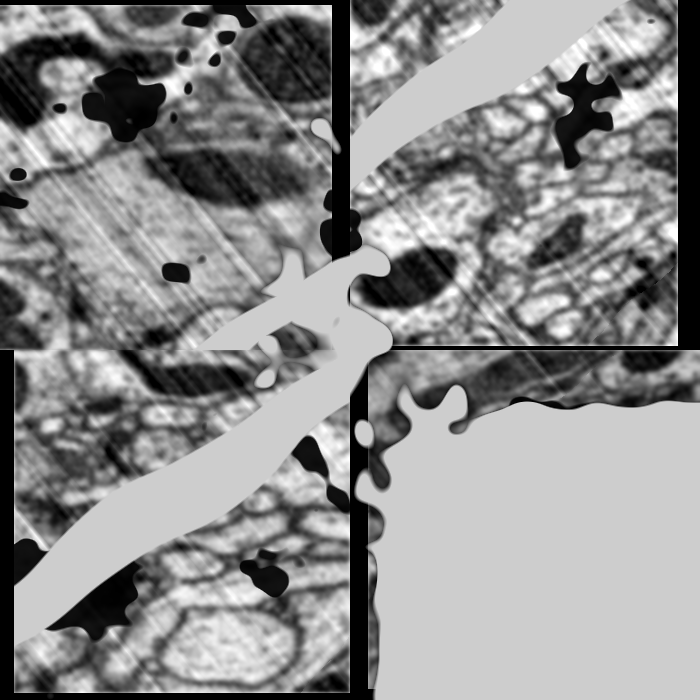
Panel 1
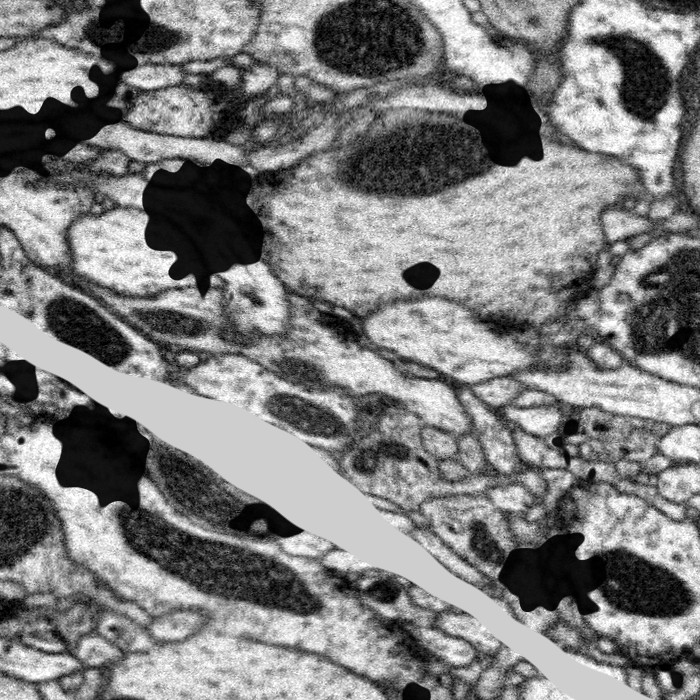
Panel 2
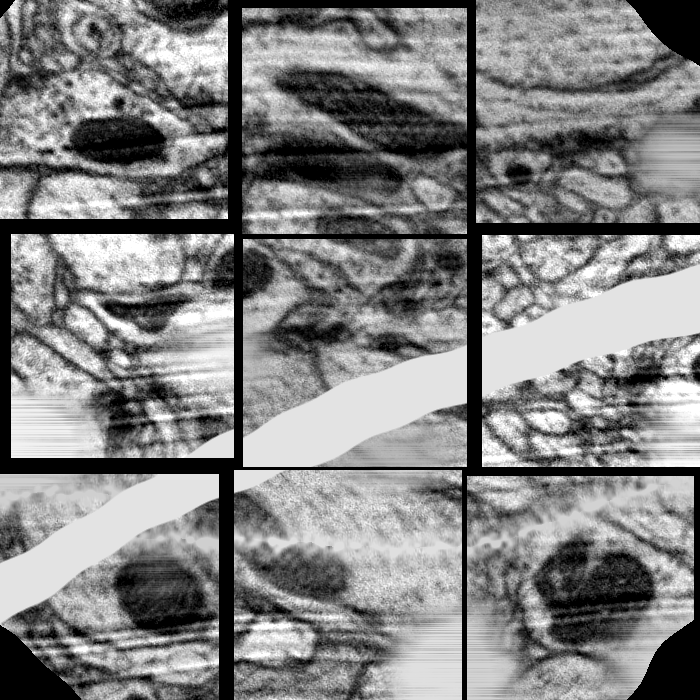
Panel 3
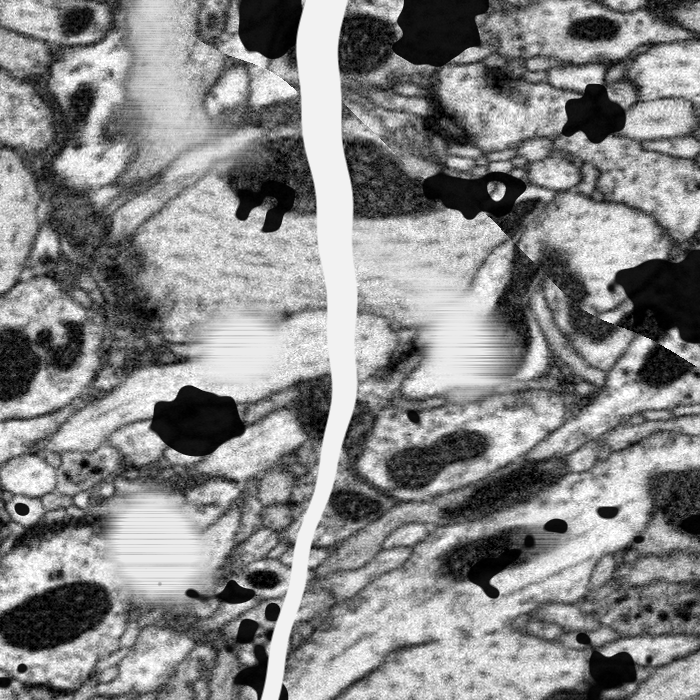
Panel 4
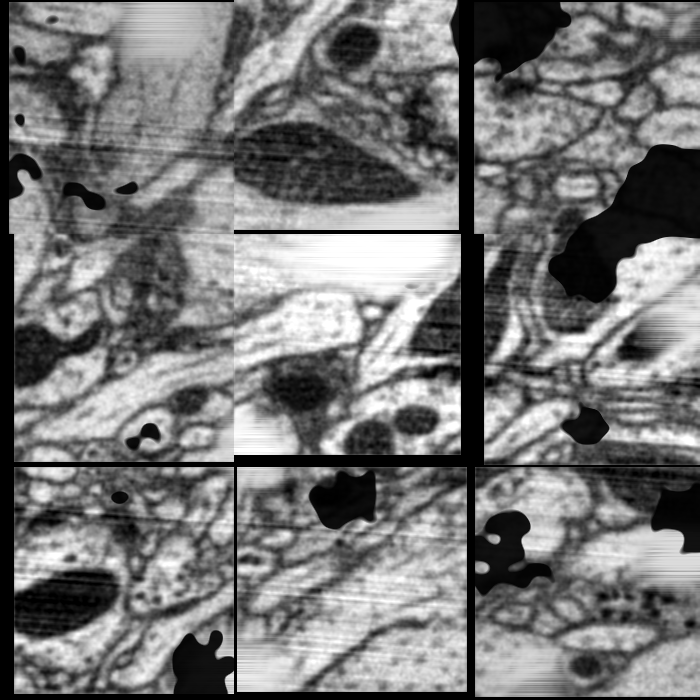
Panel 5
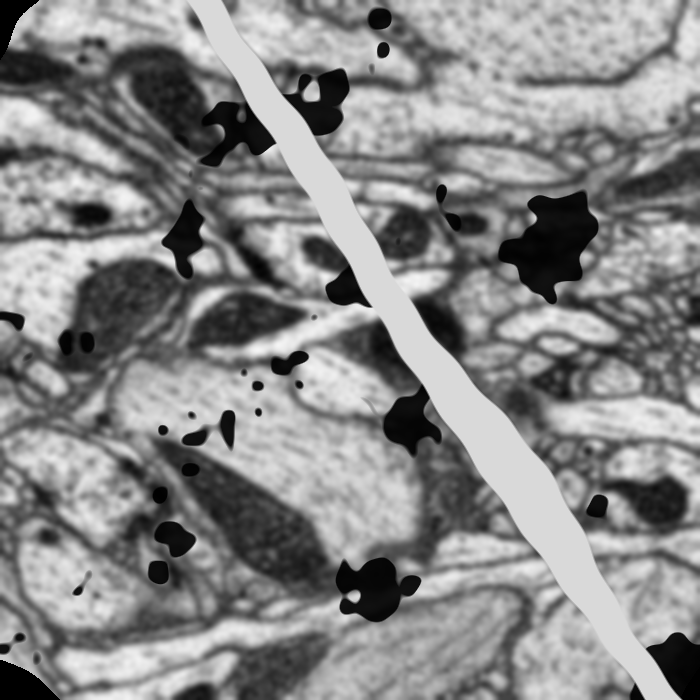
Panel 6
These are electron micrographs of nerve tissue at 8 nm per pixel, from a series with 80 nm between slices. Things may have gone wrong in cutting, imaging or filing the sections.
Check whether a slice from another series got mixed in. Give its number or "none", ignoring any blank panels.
none

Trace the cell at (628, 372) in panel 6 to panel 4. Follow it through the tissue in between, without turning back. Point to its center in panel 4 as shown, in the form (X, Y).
(141, 443)

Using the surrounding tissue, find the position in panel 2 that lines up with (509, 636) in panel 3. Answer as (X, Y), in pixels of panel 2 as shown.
(649, 223)

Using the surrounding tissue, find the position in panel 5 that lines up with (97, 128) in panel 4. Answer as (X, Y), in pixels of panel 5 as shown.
(99, 119)

